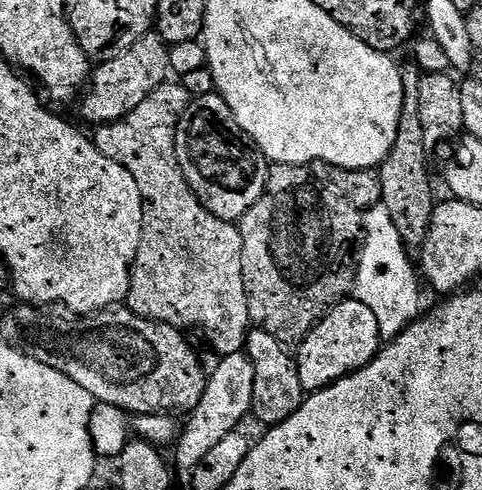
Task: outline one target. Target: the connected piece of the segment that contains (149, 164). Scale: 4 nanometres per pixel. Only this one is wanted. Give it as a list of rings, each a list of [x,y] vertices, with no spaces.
[[[168,81],[132,113],[120,117],[115,123],[103,123],[93,132],[92,138],[96,149],[104,153],[116,165],[128,169],[132,177],[136,177],[136,185],[140,185],[140,197],[144,205],[144,229],[140,249],[134,258],[134,266],[130,269],[130,288],[126,294],[125,306],[145,319],[155,319],[158,323],[167,323],[179,329],[199,327],[206,343],[221,357],[242,351],[246,336],[252,330],[248,313],[248,293],[244,289],[244,269],[242,268],[242,238],[238,232],[238,223],[216,217],[200,205],[196,193],[188,185],[184,173],[176,157],[176,129],[178,119],[186,112],[192,96],[180,81]]]

